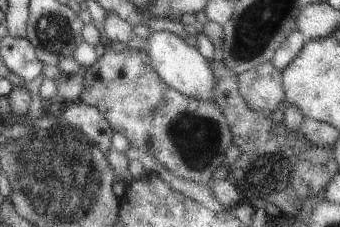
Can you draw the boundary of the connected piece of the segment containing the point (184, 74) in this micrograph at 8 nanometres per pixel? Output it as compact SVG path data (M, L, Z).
M152 31L147 39L146 52L152 59L156 73L172 89L196 99L213 98L213 89L216 89L215 71L212 69L211 61L205 60L196 47L168 31Z

